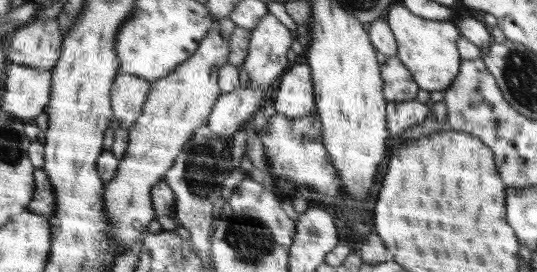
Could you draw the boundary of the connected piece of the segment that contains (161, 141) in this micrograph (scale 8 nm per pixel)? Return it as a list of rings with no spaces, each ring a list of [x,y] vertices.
[[[229,17],[216,20],[211,31],[204,37],[200,47],[173,73],[150,82],[151,92],[144,104],[143,112],[136,123],[128,130],[128,149],[117,175],[105,182],[105,210],[111,220],[112,241],[124,251],[130,250],[145,235],[149,223],[153,221],[151,209],[151,187],[161,182],[163,175],[173,167],[176,157],[184,145],[192,139],[197,129],[208,124],[208,117],[222,95],[219,89],[219,68],[228,63],[229,39],[235,24]]]

